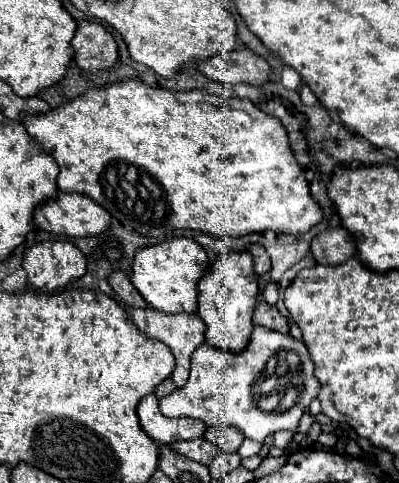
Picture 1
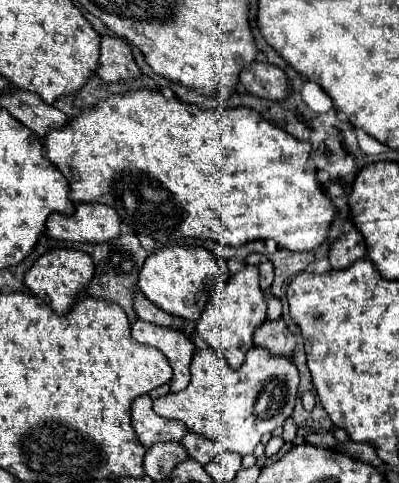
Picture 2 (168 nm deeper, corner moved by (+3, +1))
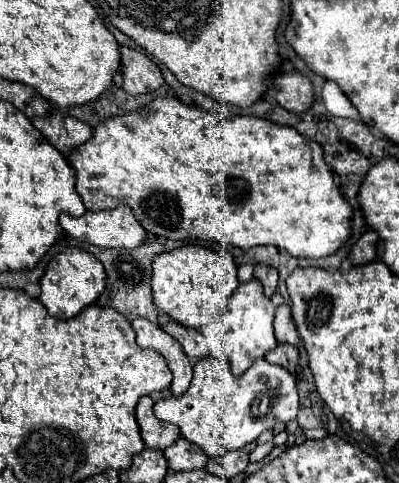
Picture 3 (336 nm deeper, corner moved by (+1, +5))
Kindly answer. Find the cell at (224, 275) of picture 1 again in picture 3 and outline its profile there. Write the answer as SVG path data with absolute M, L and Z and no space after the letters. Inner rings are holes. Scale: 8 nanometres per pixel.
M257 279L241 283L235 291L235 295L229 299L223 315L221 315L221 333L223 333L223 347L225 347L225 357L229 359L233 375L243 375L251 367L253 361L263 359L269 351L277 347L277 339L273 335L273 315L275 315L275 305L271 299L263 295L261 285Z

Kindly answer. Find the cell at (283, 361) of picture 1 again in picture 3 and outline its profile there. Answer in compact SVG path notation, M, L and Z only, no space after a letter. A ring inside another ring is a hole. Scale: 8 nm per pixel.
M201 359L193 365L193 381L185 395L161 399L153 405L153 413L159 421L177 425L181 437L203 449L207 457L219 457L225 451L243 449L253 443L253 423L259 425L261 431L273 429L271 417L287 423L297 417L297 411L299 397L295 377L265 359L257 359L241 377L231 373L225 359Z

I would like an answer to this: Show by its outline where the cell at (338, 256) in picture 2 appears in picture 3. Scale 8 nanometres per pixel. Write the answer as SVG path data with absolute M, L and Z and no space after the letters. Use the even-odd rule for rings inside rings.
M367 231L351 249L349 259L353 261L353 265L363 265L363 263L371 263L377 259L377 239L379 235L375 231Z

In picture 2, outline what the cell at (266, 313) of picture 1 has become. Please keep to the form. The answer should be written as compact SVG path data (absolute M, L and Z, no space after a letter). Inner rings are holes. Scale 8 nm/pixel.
M281 317L267 319L261 327L257 327L253 341L255 345L267 347L277 355L287 355L287 357L293 353L293 347L295 347L295 335L287 329Z

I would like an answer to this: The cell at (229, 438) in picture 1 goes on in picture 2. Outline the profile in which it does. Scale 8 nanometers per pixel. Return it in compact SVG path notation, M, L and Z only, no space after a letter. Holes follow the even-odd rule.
M187 433L181 443L187 447L189 451L189 457L199 461L201 465L207 465L215 455L219 455L223 451L223 447L219 443L213 443L211 439L205 439L203 435L193 435L193 433Z

